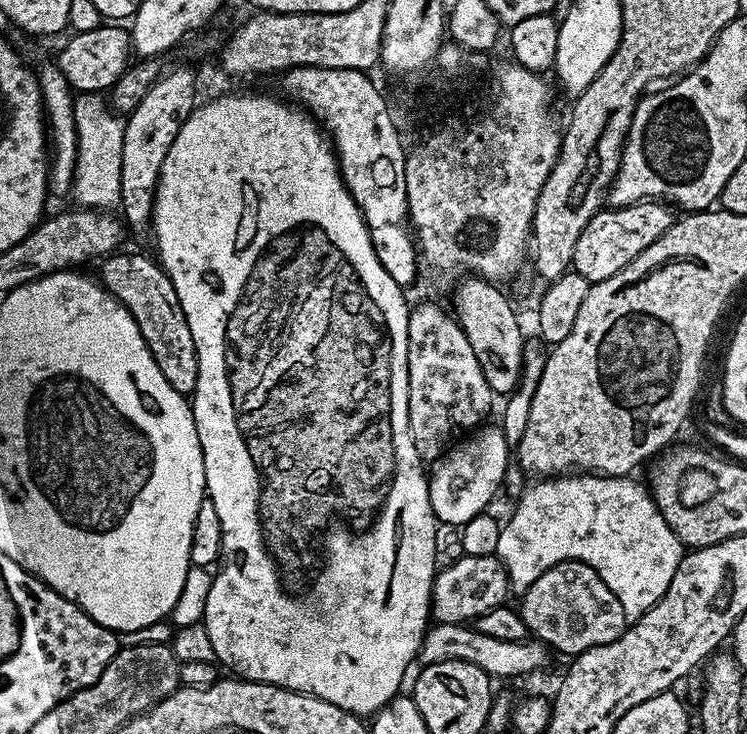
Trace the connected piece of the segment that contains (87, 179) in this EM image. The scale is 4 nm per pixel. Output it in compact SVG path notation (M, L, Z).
M99 92L77 93L74 97L75 128L77 130L76 166L71 195L79 207L107 211L119 207L121 200L122 143L124 120L107 107Z

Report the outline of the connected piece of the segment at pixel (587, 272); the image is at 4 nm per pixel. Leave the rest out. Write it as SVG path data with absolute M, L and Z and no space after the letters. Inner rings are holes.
M639 200L637 204L628 204L625 208L615 206L605 207L603 210L596 212L590 222L586 222L586 230L578 234L578 242L574 245L574 258L572 259L571 271L582 274L589 285L602 282L618 270L622 270L646 246L654 246L666 230L674 223L673 209L667 203L659 200Z

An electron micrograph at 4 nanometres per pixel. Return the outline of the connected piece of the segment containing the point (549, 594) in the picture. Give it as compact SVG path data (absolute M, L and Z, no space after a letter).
M577 560L550 566L550 570L530 585L519 600L518 611L529 633L547 644L549 649L565 652L568 658L581 656L594 646L614 642L626 627L622 602L614 598L610 586L598 578L594 569Z

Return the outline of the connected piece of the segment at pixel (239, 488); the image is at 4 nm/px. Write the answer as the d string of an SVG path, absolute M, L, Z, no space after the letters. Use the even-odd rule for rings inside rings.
M232 92L232 93L230 93L230 94L229 94L229 96L216 96L216 97L214 97L214 98L213 98L213 100L212 100L212 101L210 101L210 102L209 102L209 104L204 104L204 103L201 103L201 104L200 104L200 105L199 105L199 106L197 106L197 107L195 107L195 108L193 108L193 110L192 110L192 112L191 112L191 114L189 114L189 115L188 115L188 118L187 118L187 120L185 120L185 121L184 121L184 123L183 123L183 124L181 124L181 126L180 126L180 133L179 133L179 134L178 134L178 138L174 138L174 146L170 146L170 154L166 154L166 162L162 162L162 174L161 174L161 175L160 175L160 181L159 181L159 182L158 182L158 186L157 186L157 187L156 187L156 201L155 201L155 202L154 202L154 210L153 210L153 211L152 211L152 226L151 226L151 229L150 229L150 232L151 232L151 235L152 235L152 236L153 236L153 237L154 237L154 236L155 236L155 235L156 235L156 252L157 252L157 253L156 253L156 252L155 252L155 255L156 255L156 256L157 256L157 257L158 257L158 263L159 263L159 265L160 265L160 267L161 267L161 268L163 268L163 269L164 269L164 273L165 273L165 274L167 274L167 275L168 275L168 277L169 277L169 278L170 278L170 282L174 282L174 290L178 290L178 302L182 302L182 314L186 314L186 315L187 315L187 316L188 316L188 321L189 321L189 322L190 322L190 334L194 334L194 346L195 346L195 347L196 347L196 349L197 349L197 350L198 350L198 382L197 382L197 383L196 383L196 391L195 391L195 392L193 392L193 393L191 393L191 396L190 396L190 403L191 403L191 406L192 406L192 413L193 413L193 414L194 414L194 422L195 422L195 423L196 423L196 429L197 429L197 430L198 430L198 442L199 442L199 443L200 443L200 445L201 445L201 446L202 446L202 458L203 458L203 459L204 459L204 487L205 487L205 489L206 489L206 496L207 496L207 499L209 499L209 500L212 500L212 501L213 501L213 502L214 502L214 510L218 510L218 522L222 522L222 550L221 550L221 551L220 551L220 559L219 559L219 561L218 561L218 569L219 569L219 568L220 568L220 573L219 573L219 572L218 572L218 571L217 571L217 572L216 572L216 573L215 573L215 575L213 575L213 577L212 577L212 585L211 585L211 586L210 586L210 598L206 598L206 610L205 610L205 611L204 611L204 618L203 618L203 621L202 621L202 623L203 623L203 626L204 626L204 628L205 628L205 630L206 630L206 634L208 634L208 635L209 635L209 638L210 638L210 644L211 644L211 645L212 645L212 646L213 646L213 650L214 650L214 654L215 654L215 655L216 655L216 659L217 659L217 661L219 661L219 663L220 663L220 664L221 664L221 665L223 665L223 667L224 667L224 668L225 668L225 669L227 669L227 668L226 668L226 667L228 667L228 668L229 668L229 670L230 670L230 671L232 671L232 672L229 672L229 673L232 673L232 674L235 674L235 675L236 675L236 676L237 676L237 677L239 677L239 679L241 679L241 680L257 680L257 682L259 682L259 684L273 684L273 685L274 685L274 686L278 686L278 687L279 687L279 688L289 688L289 689L290 689L290 690L291 690L291 691L292 691L292 692L305 692L305 693L306 693L306 695L307 695L307 696L317 696L317 697L318 697L318 698L322 698L322 699L323 699L323 700L325 700L325 701L326 701L326 702L330 702L330 703L331 703L331 704L333 704L333 705L334 705L334 706L338 706L338 707L339 707L339 708L341 708L341 709L342 709L342 710L346 710L346 711L347 711L347 712L352 712L352 713L354 713L354 715L355 715L355 716L358 716L358 717L361 717L361 718L371 718L371 717L373 717L373 716L375 716L375 715L376 715L376 713L377 713L377 712L380 712L380 711L382 711L382 709L383 709L383 708L384 708L384 707L385 707L385 706L387 706L387 705L388 705L388 704L389 704L389 703L390 703L390 702L391 702L391 701L392 701L392 699L394 699L394 698L395 698L395 696L397 696L397 695L398 695L398 693L399 693L399 692L400 692L400 691L401 691L401 688L400 688L400 683L402 683L402 682L403 682L403 680L404 680L404 671L406 671L406 670L407 670L407 668L408 668L408 667L410 667L410 666L411 666L411 664L412 664L412 660L413 660L413 664L414 664L414 661L415 661L415 660L416 660L416 659L417 659L417 656L418 656L418 653L419 653L419 651L420 651L420 644L421 644L421 643L422 643L422 641L423 641L423 640L424 640L424 634L425 634L425 632L427 632L427 631L428 631L428 629L429 629L429 627L430 627L430 609L431 609L431 606L432 606L432 583L434 583L434 581L436 581L436 574L437 574L437 571L438 571L438 563L437 563L437 564L436 564L436 528L437 528L437 529L438 529L438 521L437 521L437 519L436 519L436 515L435 515L435 514L434 514L434 513L432 513L432 507L431 507L431 506L430 506L430 498L429 498L429 497L428 497L428 476L427 476L427 475L426 475L426 468L425 468L425 465L424 465L424 464L423 464L423 463L422 463L422 461L421 461L421 458L420 458L420 455L419 455L419 454L418 454L418 450L414 450L414 442L413 442L413 441L412 441L412 439L411 439L411 438L410 438L410 426L409 426L409 425L408 425L408 314L409 314L409 311L410 311L410 304L407 304L407 302L406 302L406 301L404 301L404 292L405 292L405 289L404 289L404 288L403 288L403 287L401 287L401 285L398 285L398 284L396 284L396 283L395 283L395 282L394 282L394 278L390 278L390 274L386 274L386 270L382 270L382 262L378 262L378 254L377 254L377 253L376 253L376 251L375 251L375 250L374 250L374 246L373 246L373 245L372 245L372 239L371 239L371 238L370 238L370 234L369 234L369 233L368 233L368 227L367 227L367 226L366 226L366 222L365 222L365 221L364 221L364 219L363 219L363 218L362 218L362 214L361 214L361 213L360 213L360 211L359 211L359 210L358 210L358 206L357 206L357 205L356 205L356 203L355 203L355 202L354 202L354 198L353 198L353 197L352 197L352 195L351 195L351 194L349 194L349 193L348 193L348 188L347 188L347 186L345 186L345 185L344 185L344 180L343 180L343 178L342 178L342 177L340 177L340 166L339 166L339 163L338 163L338 157L337 157L337 155L336 155L336 153L335 153L335 151L334 151L334 149L333 149L333 147L332 147L332 145L331 145L331 143L329 143L329 141L328 141L328 140L327 140L327 139L326 139L326 136L325 136L325 133L324 133L324 132L323 132L323 131L322 131L322 129L321 129L321 127L320 127L320 125L319 125L319 123L317 123L317 121L316 121L316 120L315 120L315 119L313 119L313 117L312 117L312 116L311 116L311 115L309 115L309 113L308 113L308 112L307 112L307 111L305 111L305 109L303 109L303 108L301 108L301 107L299 107L299 106L293 106L293 105L292 105L292 104L291 104L291 103L288 103L288 102L285 102L285 101L284 101L284 100L283 100L283 99L280 99L280 100L275 100L275 98L274 98L274 97L272 97L272 96L263 96L263 94L262 94L262 93L260 93L260 92Z

